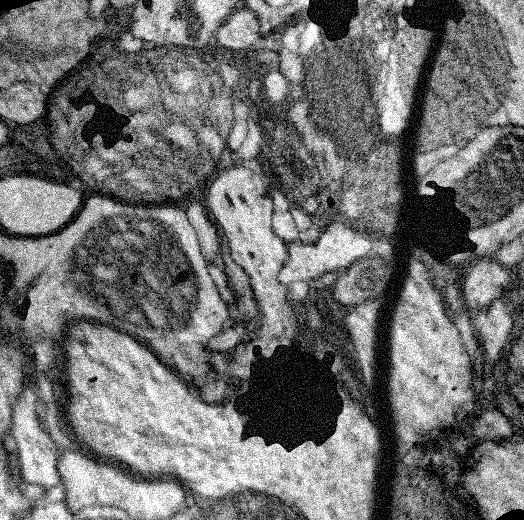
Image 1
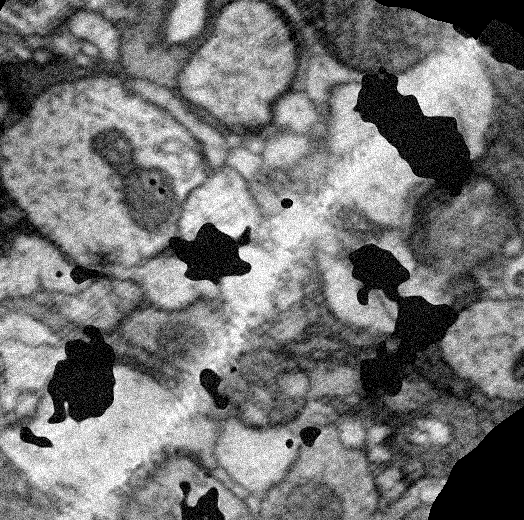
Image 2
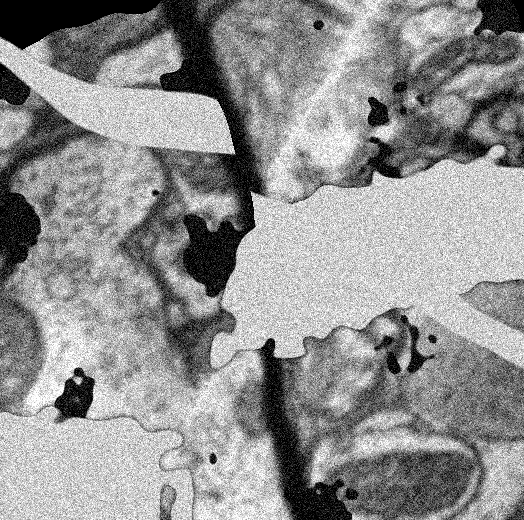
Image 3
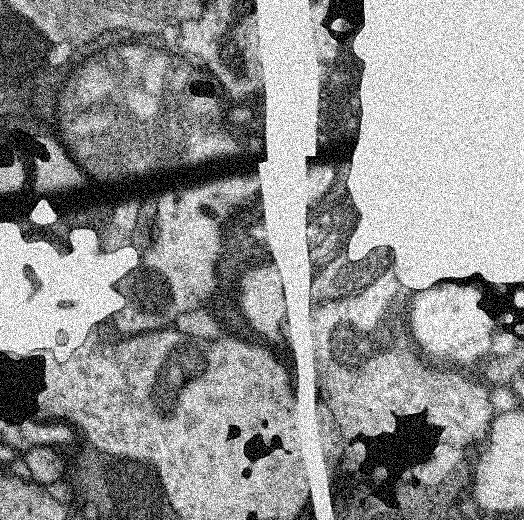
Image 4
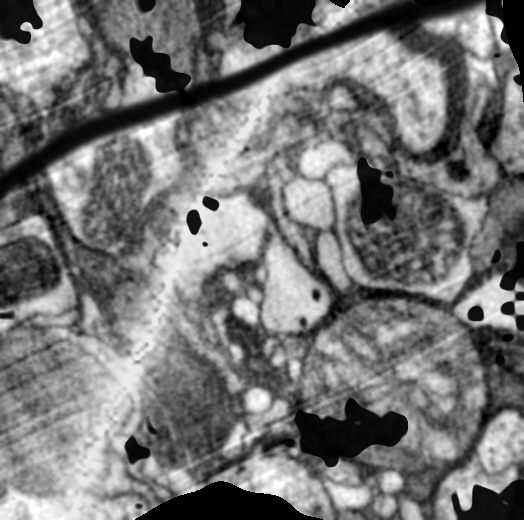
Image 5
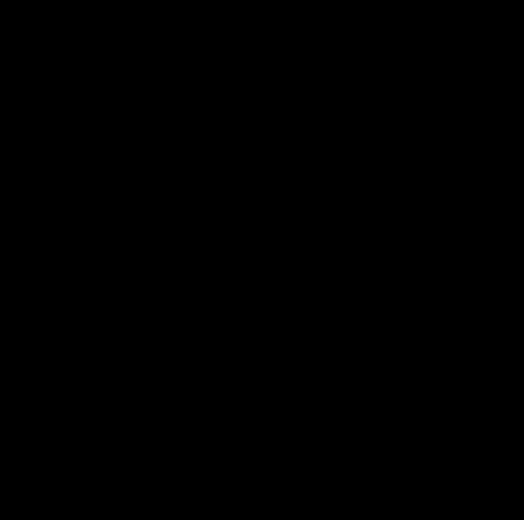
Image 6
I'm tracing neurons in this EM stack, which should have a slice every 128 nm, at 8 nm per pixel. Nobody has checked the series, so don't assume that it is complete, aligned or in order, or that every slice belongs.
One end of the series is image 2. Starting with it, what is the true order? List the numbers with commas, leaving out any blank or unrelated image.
2, 4, 3, 1, 5

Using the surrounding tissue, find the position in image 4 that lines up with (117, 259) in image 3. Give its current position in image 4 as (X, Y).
(114, 356)

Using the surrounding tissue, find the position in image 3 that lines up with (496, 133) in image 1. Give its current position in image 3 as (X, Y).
(442, 448)

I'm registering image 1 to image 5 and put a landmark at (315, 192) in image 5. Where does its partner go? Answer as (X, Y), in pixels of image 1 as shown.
(229, 307)

